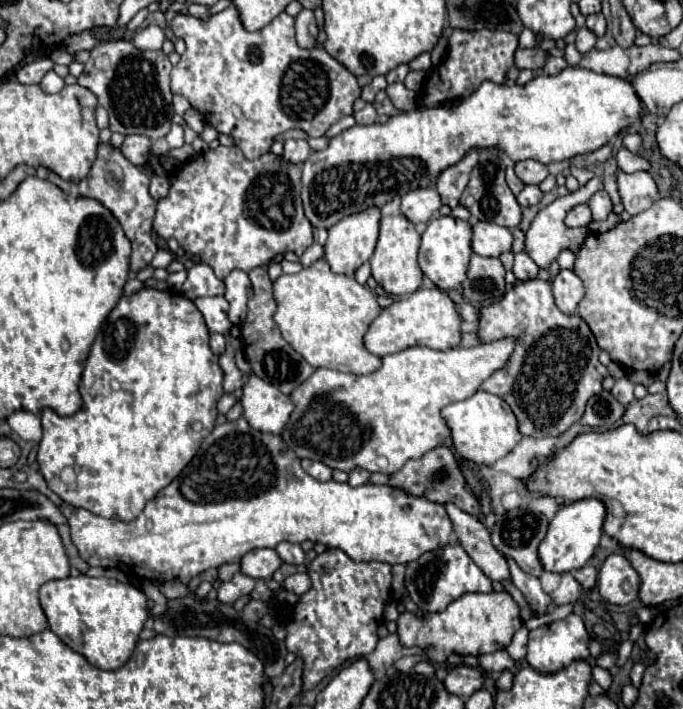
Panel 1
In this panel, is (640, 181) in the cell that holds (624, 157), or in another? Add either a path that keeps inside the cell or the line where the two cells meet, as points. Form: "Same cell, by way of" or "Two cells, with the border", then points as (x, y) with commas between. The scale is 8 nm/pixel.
Two cells, with the border (620, 171), (626, 172), (627, 174), (634, 174), (635, 172), (640, 171), (649, 171)

